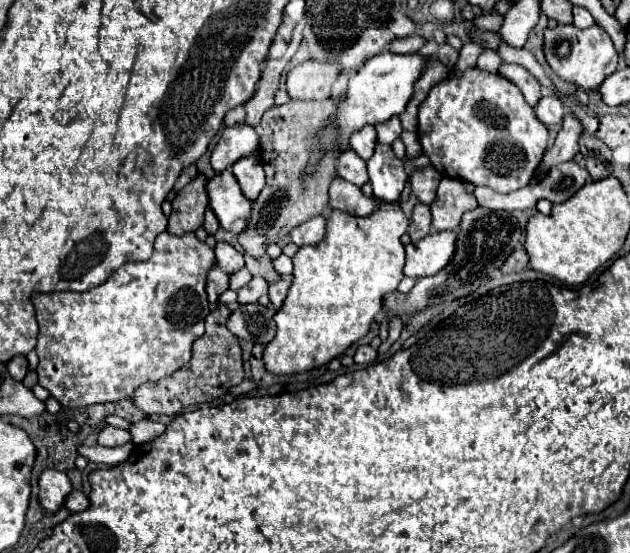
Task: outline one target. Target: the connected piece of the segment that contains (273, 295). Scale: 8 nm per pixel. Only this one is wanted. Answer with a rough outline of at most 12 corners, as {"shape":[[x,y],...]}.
{"shape":[[289,279],[269,285],[269,299],[275,309],[283,305],[283,299],[291,285]]}

